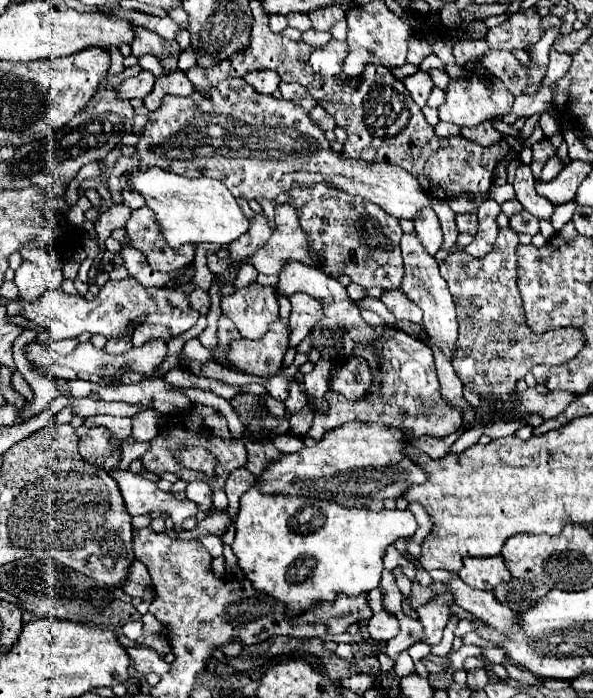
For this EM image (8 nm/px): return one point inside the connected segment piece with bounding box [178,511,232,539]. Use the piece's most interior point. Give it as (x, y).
(216, 525)

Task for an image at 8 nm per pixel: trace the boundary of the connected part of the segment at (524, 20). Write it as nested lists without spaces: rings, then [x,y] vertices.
[[[536,9],[516,11],[502,25],[488,29],[486,41],[490,49],[526,49],[530,43],[536,43],[542,37],[538,17]]]

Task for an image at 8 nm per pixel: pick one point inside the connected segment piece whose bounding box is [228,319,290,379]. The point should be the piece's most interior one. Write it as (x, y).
(263, 358)

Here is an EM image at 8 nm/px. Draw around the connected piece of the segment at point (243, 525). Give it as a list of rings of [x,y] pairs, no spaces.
[[[250,487],[240,497],[240,513],[236,517],[236,539],[232,543],[232,551],[238,557],[238,565],[244,569],[246,579],[250,579],[256,589],[284,601],[288,615],[298,615],[318,601],[332,601],[336,593],[362,595],[376,589],[380,585],[380,575],[384,569],[386,547],[398,539],[412,537],[416,529],[418,523],[410,509],[356,509],[314,497],[280,493],[268,495],[258,487]]]

